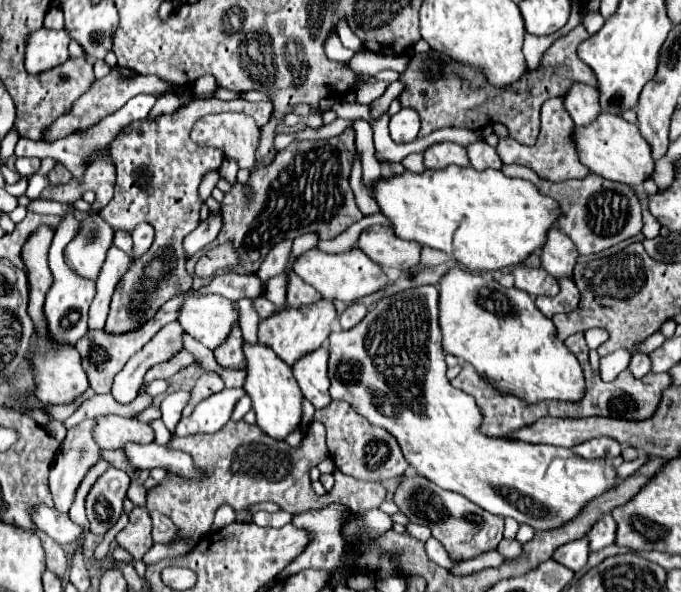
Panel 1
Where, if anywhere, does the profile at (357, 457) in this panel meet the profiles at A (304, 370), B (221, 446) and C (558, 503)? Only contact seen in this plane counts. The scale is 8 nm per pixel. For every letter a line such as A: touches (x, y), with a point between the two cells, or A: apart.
A: touches (325, 406)
B: touches (357, 478)
C: touches (377, 426)

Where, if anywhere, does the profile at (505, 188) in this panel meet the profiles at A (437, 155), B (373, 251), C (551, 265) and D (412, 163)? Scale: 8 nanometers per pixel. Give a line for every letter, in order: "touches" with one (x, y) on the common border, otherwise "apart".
A: touches (448, 166)
B: touches (404, 238)
C: touches (546, 239)
D: touches (416, 173)

